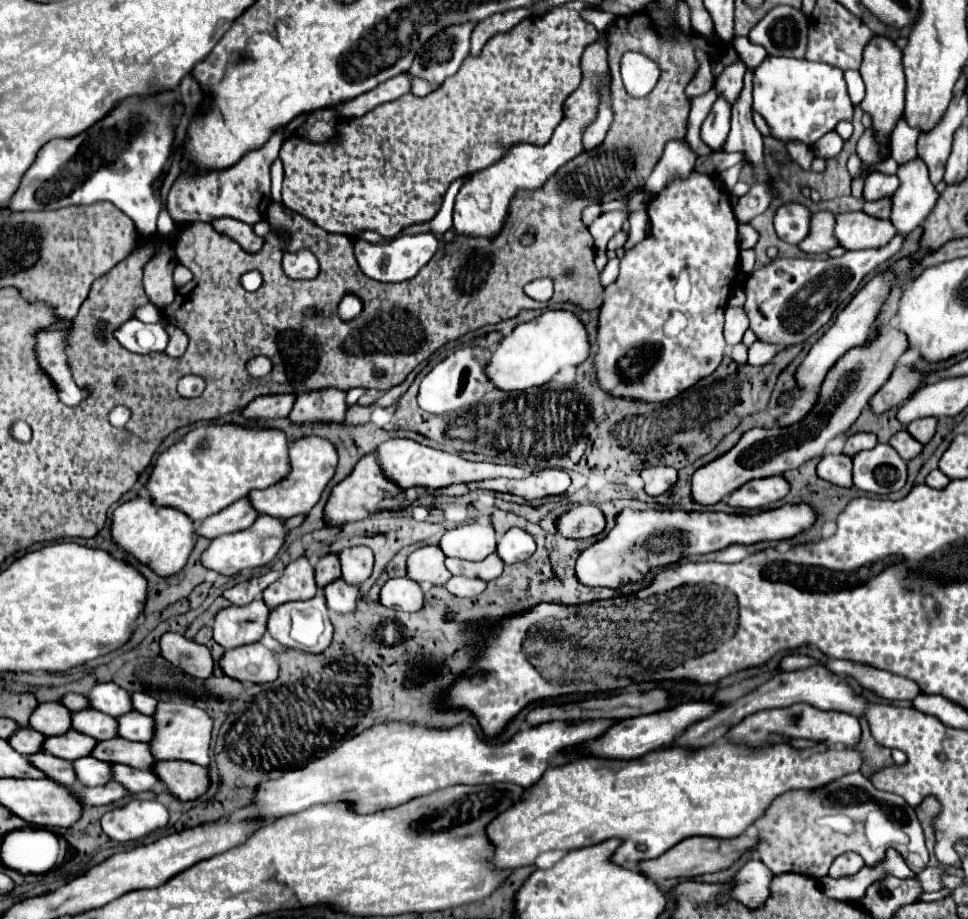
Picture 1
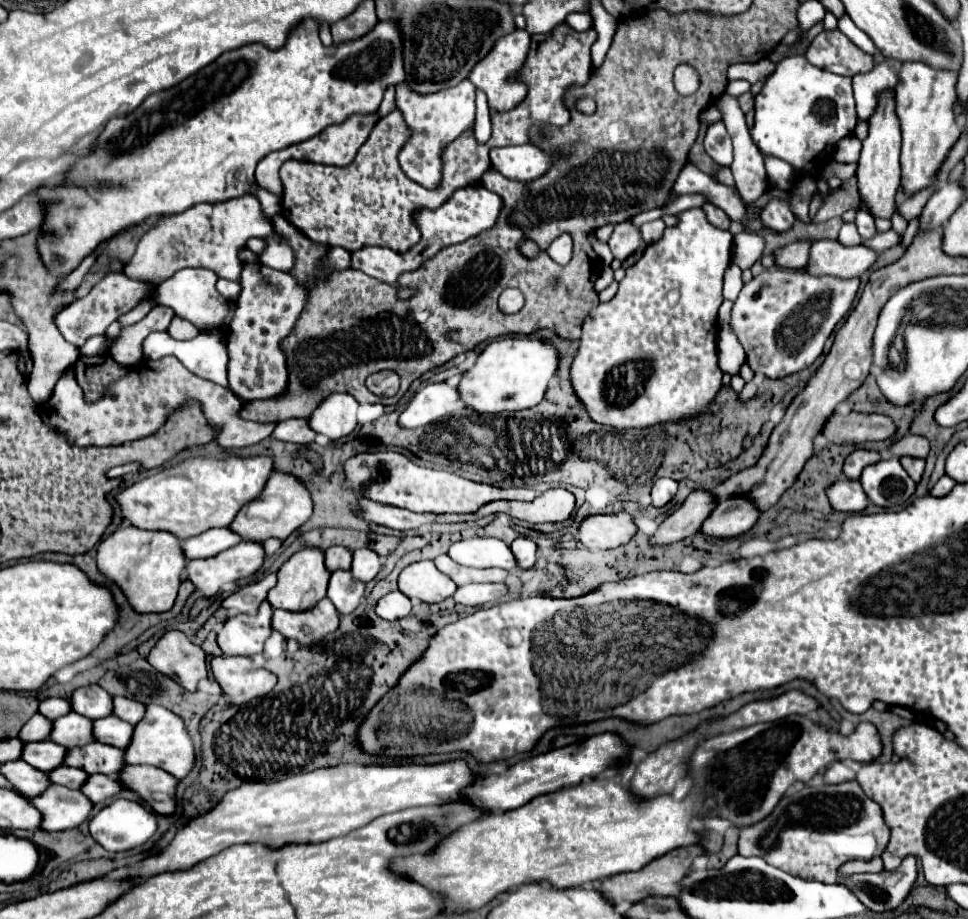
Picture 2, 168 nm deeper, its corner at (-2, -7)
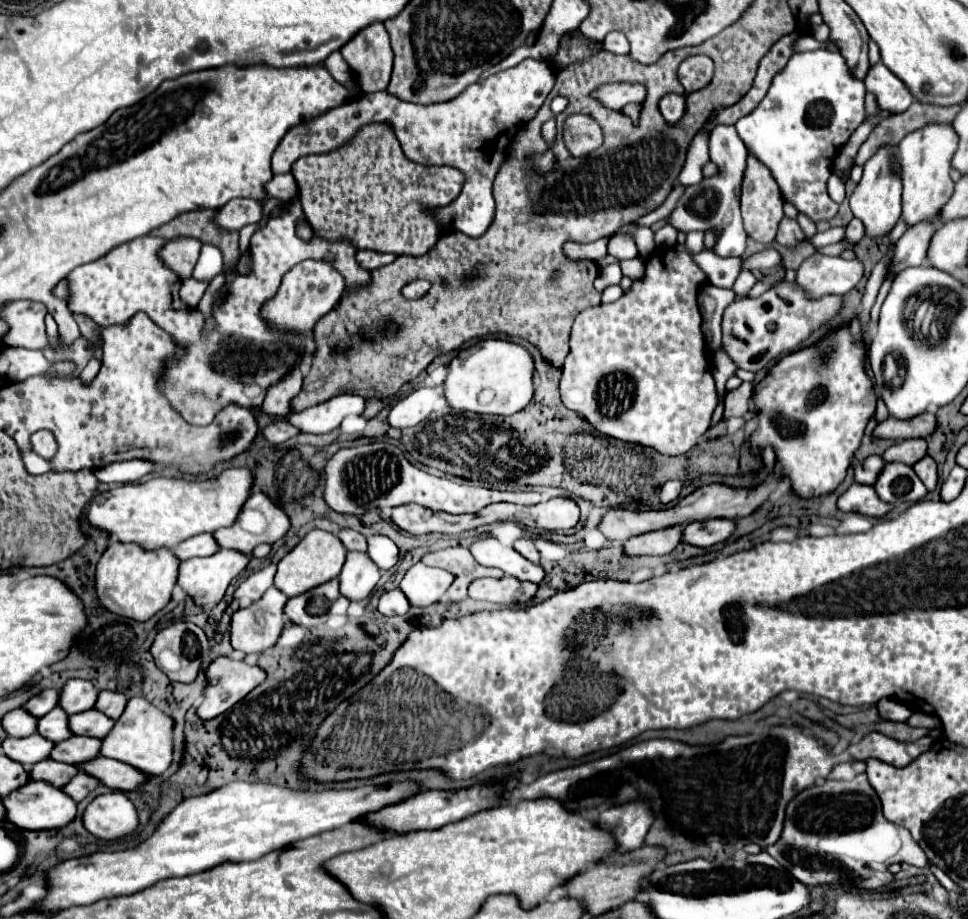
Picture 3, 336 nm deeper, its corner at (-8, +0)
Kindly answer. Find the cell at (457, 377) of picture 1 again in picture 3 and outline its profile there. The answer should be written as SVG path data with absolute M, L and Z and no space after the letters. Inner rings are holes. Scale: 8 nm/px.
M435 388L415 390L413 394L409 394L407 398L399 400L393 406L393 410L389 414L389 424L393 428L417 426L419 422L423 422L435 410L435 404L439 400L443 400L443 392L439 392Z

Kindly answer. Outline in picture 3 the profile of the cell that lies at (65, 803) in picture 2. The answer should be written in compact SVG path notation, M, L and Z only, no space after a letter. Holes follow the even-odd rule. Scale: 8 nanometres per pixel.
M39 780L29 782L27 786L21 786L19 790L15 790L15 794L9 794L7 798L3 798L3 804L7 806L7 820L25 830L63 828L71 824L77 816L77 804L69 794L65 794L61 788L49 782L39 782Z

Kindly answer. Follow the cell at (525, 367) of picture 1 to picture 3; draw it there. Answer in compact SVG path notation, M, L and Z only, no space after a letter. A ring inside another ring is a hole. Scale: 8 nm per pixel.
M485 338L475 346L461 350L451 362L451 374L445 380L445 398L461 412L511 416L531 402L535 394L533 374L535 360L525 346L511 340Z

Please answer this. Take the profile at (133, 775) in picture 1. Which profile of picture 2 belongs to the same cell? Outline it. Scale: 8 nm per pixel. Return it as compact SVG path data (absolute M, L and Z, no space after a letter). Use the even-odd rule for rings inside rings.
M93 775L81 787L81 793L85 793L85 797L89 797L89 801L93 801L93 803L111 799L119 791L123 791L121 783L117 779L113 779L113 777L109 777L109 775Z

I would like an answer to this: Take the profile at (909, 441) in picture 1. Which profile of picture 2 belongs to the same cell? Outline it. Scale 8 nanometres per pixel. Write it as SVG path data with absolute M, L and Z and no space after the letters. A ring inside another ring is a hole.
M903 457L901 459L901 465L907 469L909 477L919 483L921 477L923 477L923 471L925 471L925 459L915 459L915 457Z

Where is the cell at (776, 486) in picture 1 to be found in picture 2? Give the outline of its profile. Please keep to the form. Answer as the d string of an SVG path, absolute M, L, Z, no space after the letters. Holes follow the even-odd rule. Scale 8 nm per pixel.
M729 497L729 501L721 501L711 515L705 519L701 525L701 533L707 537L717 537L717 539L729 539L747 533L759 513L753 509L753 503L745 497Z

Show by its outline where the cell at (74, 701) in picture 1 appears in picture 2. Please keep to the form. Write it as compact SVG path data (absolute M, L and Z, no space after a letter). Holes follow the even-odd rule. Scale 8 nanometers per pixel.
M49 697L49 699L43 699L41 705L39 705L39 713L43 717L49 717L51 721L61 717L61 715L67 715L71 711L71 705L67 699L61 699L61 697Z

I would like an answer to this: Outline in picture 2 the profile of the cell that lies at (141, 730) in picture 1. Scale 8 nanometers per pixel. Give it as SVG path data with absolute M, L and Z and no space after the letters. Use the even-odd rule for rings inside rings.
M115 715L93 721L93 737L97 737L97 741L105 745L125 749L131 741L131 733L133 733L133 725L129 725L127 721L121 721Z

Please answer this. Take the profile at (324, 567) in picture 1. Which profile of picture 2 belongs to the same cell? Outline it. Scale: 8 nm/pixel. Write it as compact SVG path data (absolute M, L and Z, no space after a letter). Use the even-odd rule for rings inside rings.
M335 545L335 547L329 547L325 551L325 565L327 565L329 571L349 569L351 567L351 561L353 561L353 553L347 547Z

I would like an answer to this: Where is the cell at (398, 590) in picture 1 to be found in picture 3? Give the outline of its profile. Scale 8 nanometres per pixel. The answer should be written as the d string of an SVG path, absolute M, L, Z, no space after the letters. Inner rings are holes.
M395 588L395 590L389 590L385 592L381 598L379 598L379 612L383 616L395 616L395 614L407 614L407 610L411 608L407 596Z

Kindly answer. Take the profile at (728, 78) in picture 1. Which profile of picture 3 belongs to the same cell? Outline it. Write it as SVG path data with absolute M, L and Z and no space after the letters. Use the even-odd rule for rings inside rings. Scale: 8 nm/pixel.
M751 152L747 154L747 166L741 184L741 214L743 214L745 230L751 238L763 244L771 244L775 240L779 220L783 218L783 196L779 192L779 186L771 170L763 162L759 162L759 158L755 158Z

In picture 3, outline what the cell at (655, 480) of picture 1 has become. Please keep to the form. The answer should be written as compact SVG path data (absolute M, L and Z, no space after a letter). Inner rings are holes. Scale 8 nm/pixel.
M669 480L669 482L665 482L663 486L661 486L661 502L663 504L669 504L669 502L673 502L673 500L677 500L677 496L679 496L679 492L681 492L681 482L679 480Z

